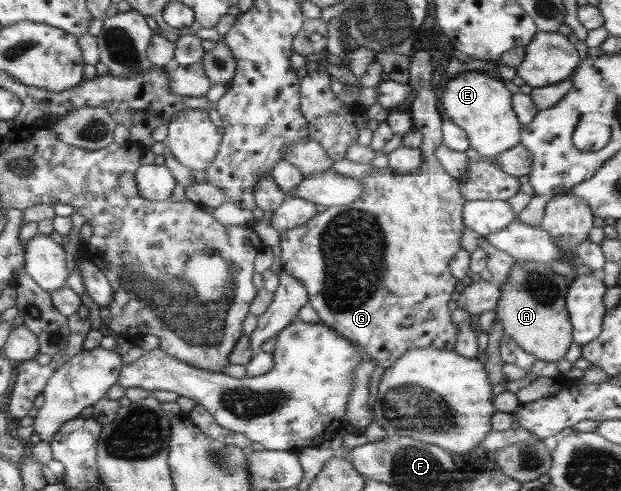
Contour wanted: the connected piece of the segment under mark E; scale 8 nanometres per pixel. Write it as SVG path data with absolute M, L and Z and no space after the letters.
M482 70L458 72L441 93L442 113L468 138L470 147L489 160L519 143L521 124L511 108L511 93L501 79Z

